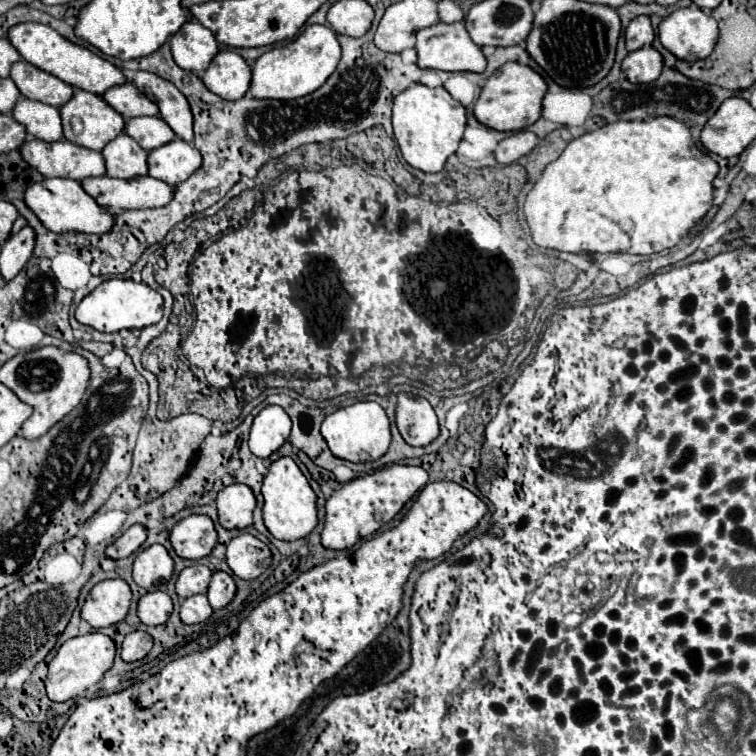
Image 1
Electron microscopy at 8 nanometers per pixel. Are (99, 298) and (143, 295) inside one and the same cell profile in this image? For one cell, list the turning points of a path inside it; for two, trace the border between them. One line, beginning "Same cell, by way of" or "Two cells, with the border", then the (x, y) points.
Same cell, by way of (126, 307)

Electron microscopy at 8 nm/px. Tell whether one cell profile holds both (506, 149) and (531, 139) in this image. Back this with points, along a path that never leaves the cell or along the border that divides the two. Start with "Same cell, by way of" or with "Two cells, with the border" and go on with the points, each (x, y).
Same cell, by way of (518, 143)

